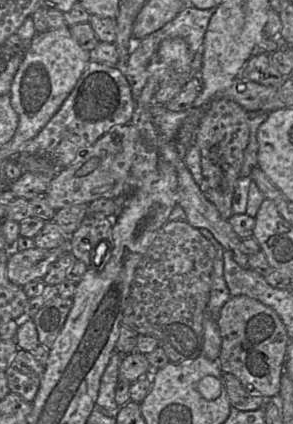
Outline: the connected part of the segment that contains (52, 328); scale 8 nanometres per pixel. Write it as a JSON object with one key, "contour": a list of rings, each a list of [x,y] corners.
{"contour":[[[59,294],[47,301],[32,318],[38,333],[39,343],[49,350],[60,333],[73,304],[73,298],[62,298]]]}

